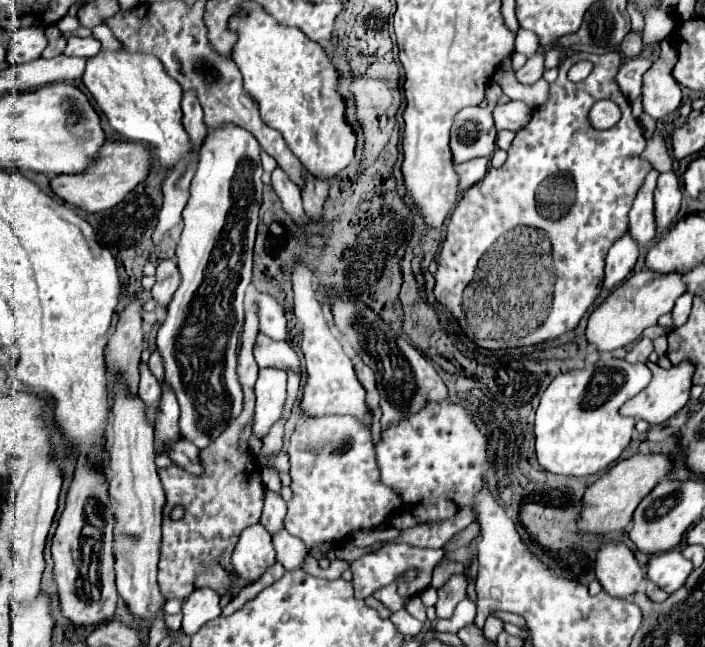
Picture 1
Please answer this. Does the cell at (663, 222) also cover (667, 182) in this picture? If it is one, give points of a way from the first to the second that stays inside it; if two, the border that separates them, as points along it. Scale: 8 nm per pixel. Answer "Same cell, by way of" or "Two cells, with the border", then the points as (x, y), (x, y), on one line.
Same cell, by way of (664, 202)

